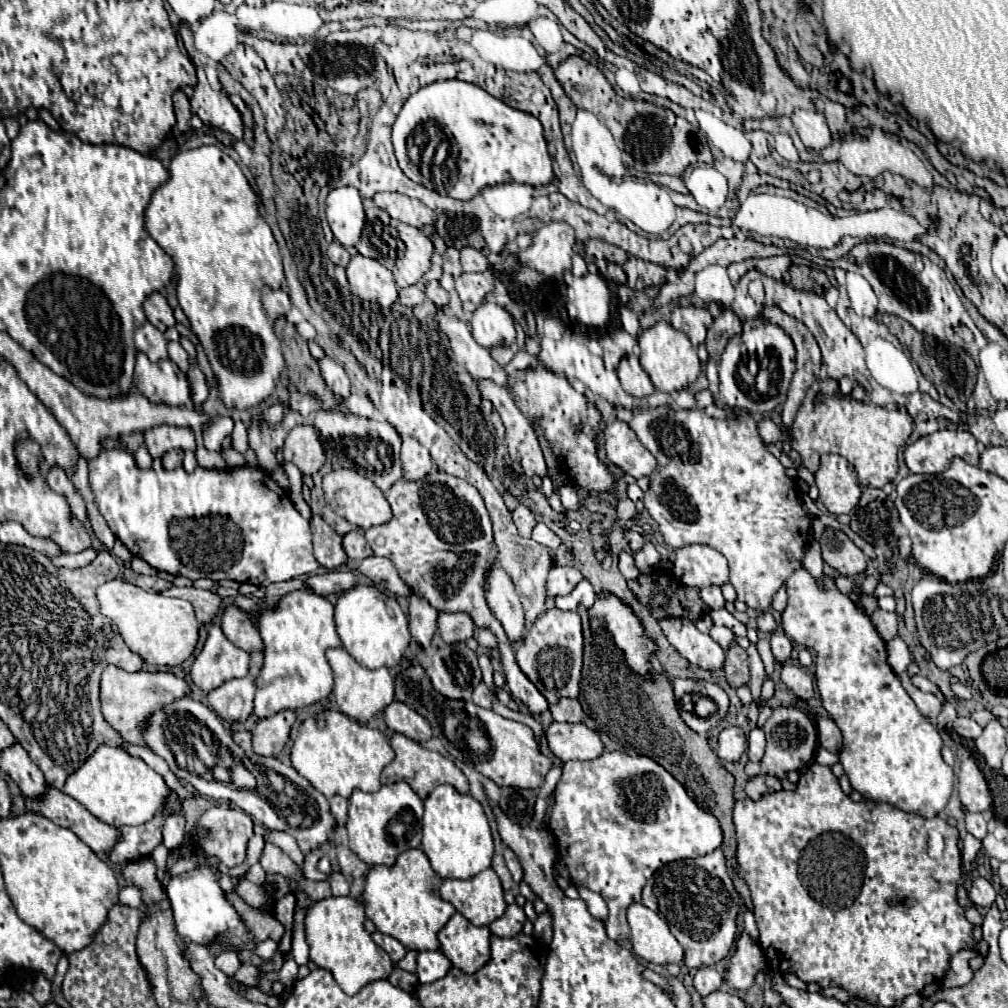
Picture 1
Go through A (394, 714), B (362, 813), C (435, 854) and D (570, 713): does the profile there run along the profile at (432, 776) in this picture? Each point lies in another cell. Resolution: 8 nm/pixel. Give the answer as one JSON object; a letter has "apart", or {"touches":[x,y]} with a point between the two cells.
{"A":{"touches":[407,736]},"B":{"touches":[408,785]},"C":{"touches":[450,785]},"D":"apart"}

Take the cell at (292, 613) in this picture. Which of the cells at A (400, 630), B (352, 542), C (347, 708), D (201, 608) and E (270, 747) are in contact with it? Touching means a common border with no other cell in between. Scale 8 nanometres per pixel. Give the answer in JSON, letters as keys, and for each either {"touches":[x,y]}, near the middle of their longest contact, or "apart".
{"A":{"touches":[335,625]},"B":"apart","C":{"touches":[330,665]},"D":"apart","E":{"touches":[278,712]}}

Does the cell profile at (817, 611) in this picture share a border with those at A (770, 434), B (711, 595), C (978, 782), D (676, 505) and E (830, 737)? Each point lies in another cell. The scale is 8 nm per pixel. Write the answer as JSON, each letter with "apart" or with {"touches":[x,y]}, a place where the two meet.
{"A":"apart","B":"apart","C":{"touches":[955,781]},"D":{"touches":[792,573]},"E":{"touches":[839,728]}}

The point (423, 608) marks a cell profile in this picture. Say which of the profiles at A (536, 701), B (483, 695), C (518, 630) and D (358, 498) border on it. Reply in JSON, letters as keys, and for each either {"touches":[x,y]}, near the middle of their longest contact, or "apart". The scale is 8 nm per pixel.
{"A":{"touches":[426,600]},"B":"apart","C":"apart","D":"apart"}

